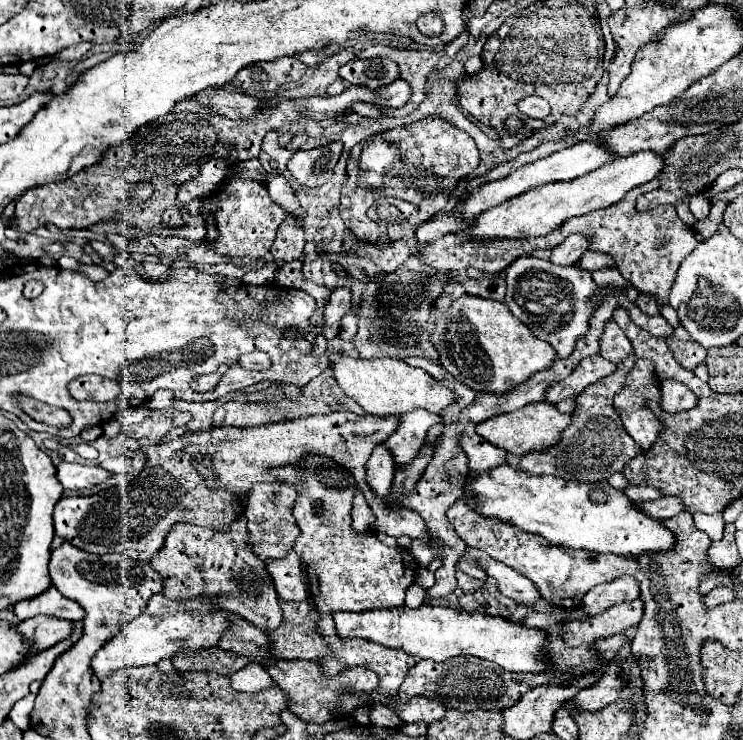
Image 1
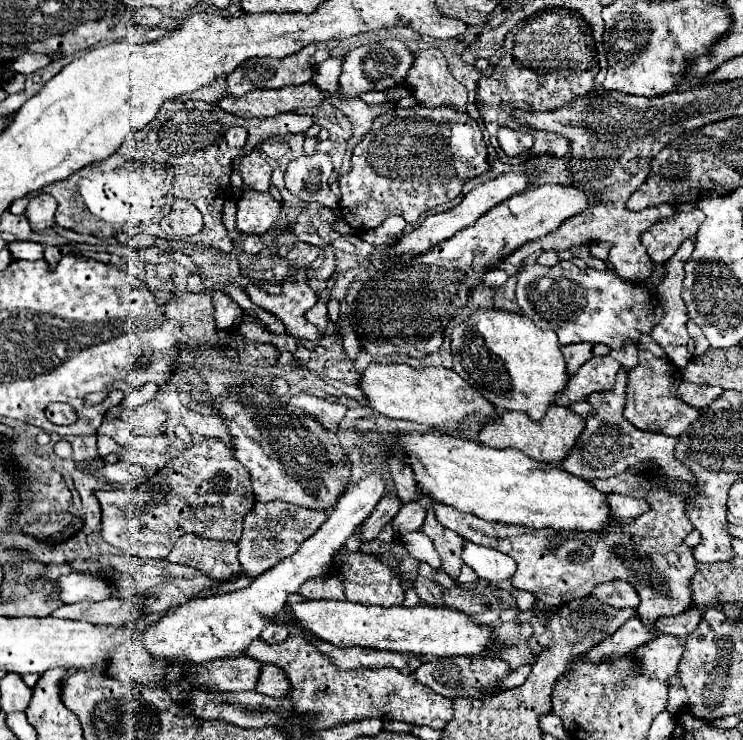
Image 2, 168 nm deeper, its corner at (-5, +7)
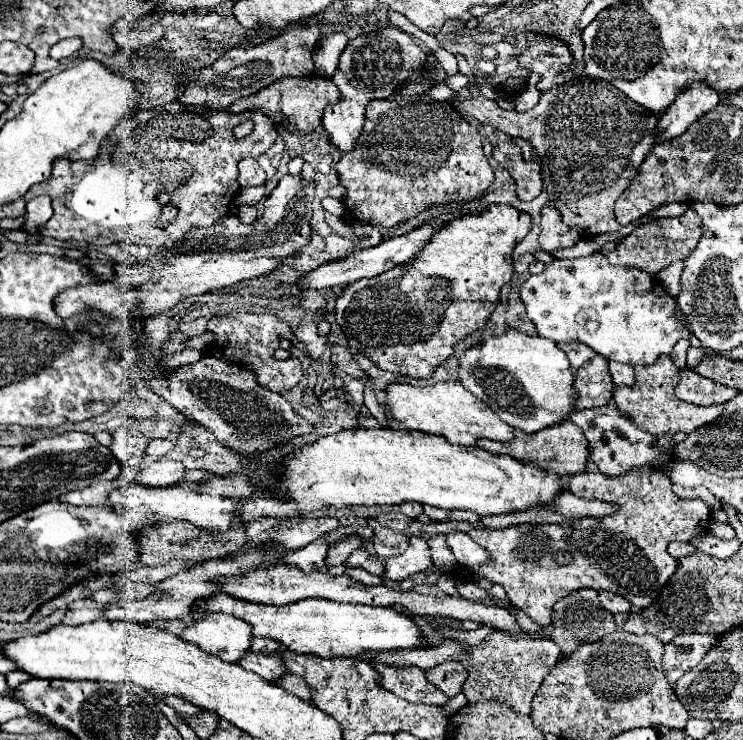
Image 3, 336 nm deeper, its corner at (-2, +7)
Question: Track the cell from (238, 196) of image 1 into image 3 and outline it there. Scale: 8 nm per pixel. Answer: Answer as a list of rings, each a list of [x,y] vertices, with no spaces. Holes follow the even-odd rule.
[[[240,206],[240,208],[238,208],[238,220],[240,220],[242,224],[254,224],[256,218],[258,218],[256,206]]]

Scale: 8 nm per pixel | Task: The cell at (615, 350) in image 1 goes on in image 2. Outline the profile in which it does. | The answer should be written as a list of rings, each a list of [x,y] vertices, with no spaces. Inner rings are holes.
[[[627,344],[627,348],[623,348],[623,352],[609,352],[609,356],[627,370],[637,366],[637,348],[633,344]]]

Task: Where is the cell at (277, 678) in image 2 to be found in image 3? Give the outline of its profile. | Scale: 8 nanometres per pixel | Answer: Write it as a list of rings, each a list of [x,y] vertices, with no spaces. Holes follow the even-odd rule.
[[[286,672],[286,676],[280,676],[280,680],[276,680],[276,684],[278,684],[280,688],[284,688],[286,692],[290,692],[290,694],[294,694],[294,696],[306,700],[306,702],[312,700],[312,696],[310,696],[310,688],[306,686],[304,678],[300,678],[300,676],[296,676],[296,674]]]

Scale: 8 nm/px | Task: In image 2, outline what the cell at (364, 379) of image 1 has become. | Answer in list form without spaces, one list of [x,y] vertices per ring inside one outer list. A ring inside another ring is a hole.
[[[371,364],[359,374],[359,386],[375,412],[389,418],[411,420],[429,428],[441,428],[445,432],[457,432],[469,414],[487,416],[491,420],[499,418],[491,402],[487,402],[453,370],[441,366],[415,370],[407,364]]]

